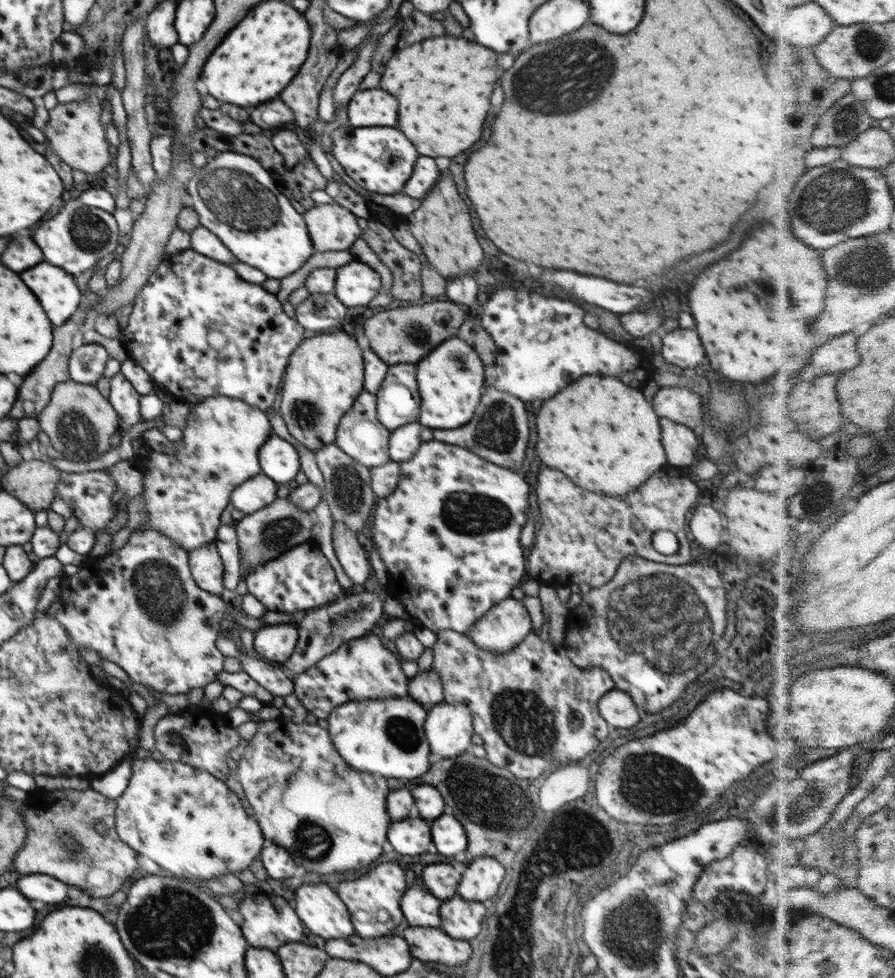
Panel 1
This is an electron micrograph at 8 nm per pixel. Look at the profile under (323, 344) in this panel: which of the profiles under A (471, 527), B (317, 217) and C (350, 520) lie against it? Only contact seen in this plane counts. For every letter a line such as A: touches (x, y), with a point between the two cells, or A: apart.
A: apart
B: apart
C: touches (324, 446)

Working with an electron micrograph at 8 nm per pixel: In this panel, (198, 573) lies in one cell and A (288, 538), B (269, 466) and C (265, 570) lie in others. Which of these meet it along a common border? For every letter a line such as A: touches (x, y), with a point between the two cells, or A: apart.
A: apart
B: apart
C: apart

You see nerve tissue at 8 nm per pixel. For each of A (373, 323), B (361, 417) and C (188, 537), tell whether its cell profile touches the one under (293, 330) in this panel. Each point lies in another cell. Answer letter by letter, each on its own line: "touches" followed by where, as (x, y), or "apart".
A: apart
B: apart
C: touches (251, 405)

